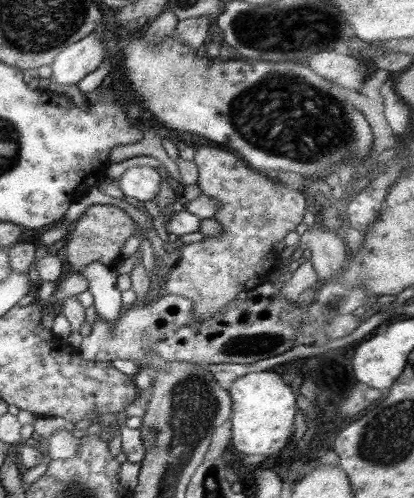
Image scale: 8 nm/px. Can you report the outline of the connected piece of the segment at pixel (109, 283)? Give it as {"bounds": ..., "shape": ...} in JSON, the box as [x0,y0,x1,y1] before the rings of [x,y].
{"bounds":[78,262,122,326],"shape":[[[90,262],[82,270],[78,270],[88,281],[88,288],[94,297],[94,308],[98,317],[102,317],[112,326],[122,312],[121,291],[117,287],[119,275],[116,266],[106,266],[102,262]]]}

